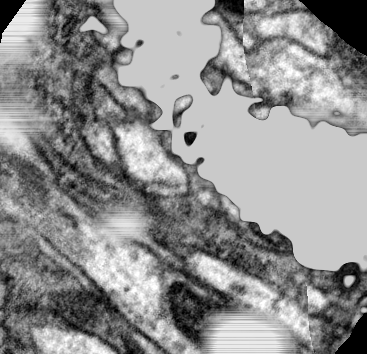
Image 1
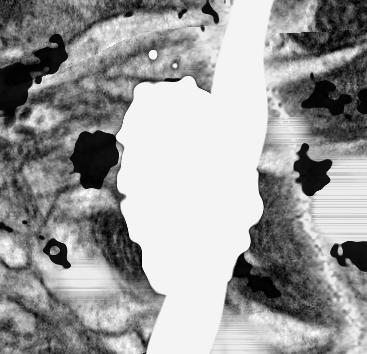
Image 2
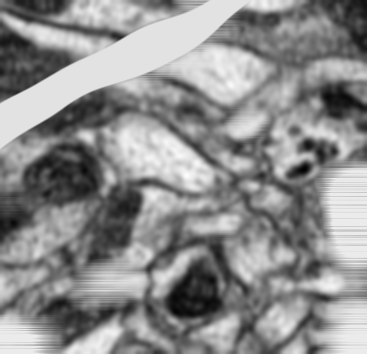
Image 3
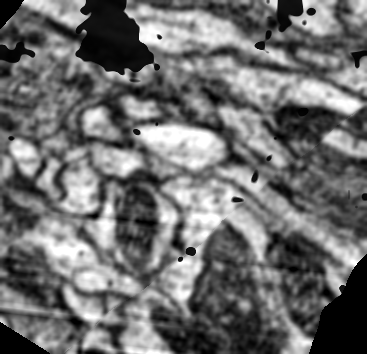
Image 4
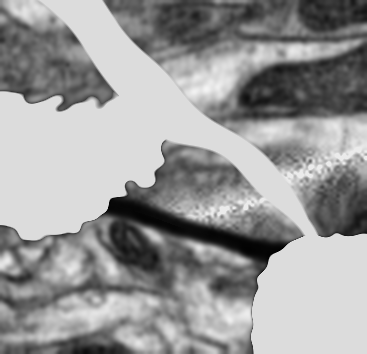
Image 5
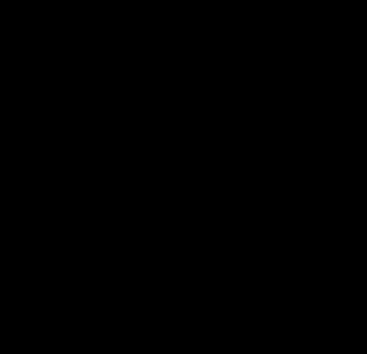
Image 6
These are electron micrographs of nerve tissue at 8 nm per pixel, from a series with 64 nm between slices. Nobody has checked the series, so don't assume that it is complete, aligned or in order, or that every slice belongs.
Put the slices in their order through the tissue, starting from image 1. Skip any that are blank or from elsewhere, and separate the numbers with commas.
1, 5, 4, 2, 3

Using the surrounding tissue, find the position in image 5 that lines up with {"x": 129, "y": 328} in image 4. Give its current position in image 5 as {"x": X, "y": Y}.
{"x": 201, "y": 312}

